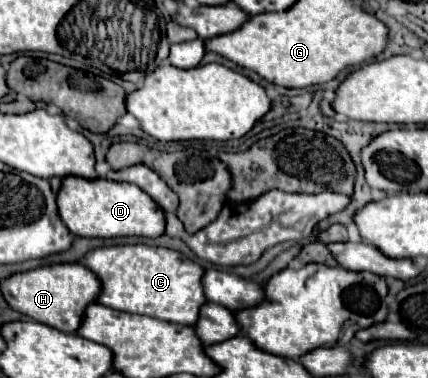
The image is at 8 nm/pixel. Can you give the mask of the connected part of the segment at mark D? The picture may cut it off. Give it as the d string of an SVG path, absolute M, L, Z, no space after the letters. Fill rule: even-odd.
M65 176L61 180L61 188L57 194L57 206L59 206L59 216L63 224L77 236L91 236L91 238L115 238L115 236L147 236L147 238L157 238L165 232L165 216L157 208L151 196L147 196L143 190L129 182L113 182L107 178L79 178L79 176Z

